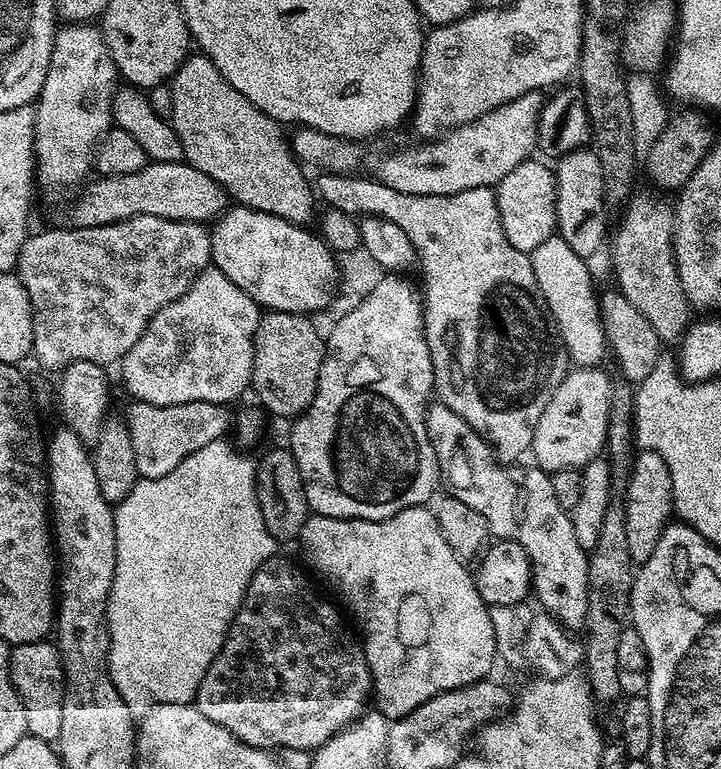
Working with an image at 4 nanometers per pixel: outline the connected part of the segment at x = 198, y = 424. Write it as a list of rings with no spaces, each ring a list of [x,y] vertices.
[[[139,402],[129,403],[128,416],[126,423],[130,430],[130,442],[134,446],[134,458],[138,466],[138,474],[145,480],[157,480],[170,470],[174,470],[194,450],[202,450],[202,446],[207,446],[215,440],[225,439],[226,433],[230,428],[229,409],[222,404],[214,402],[186,402],[185,404],[175,404],[174,406],[158,406],[157,404],[142,404]]]

